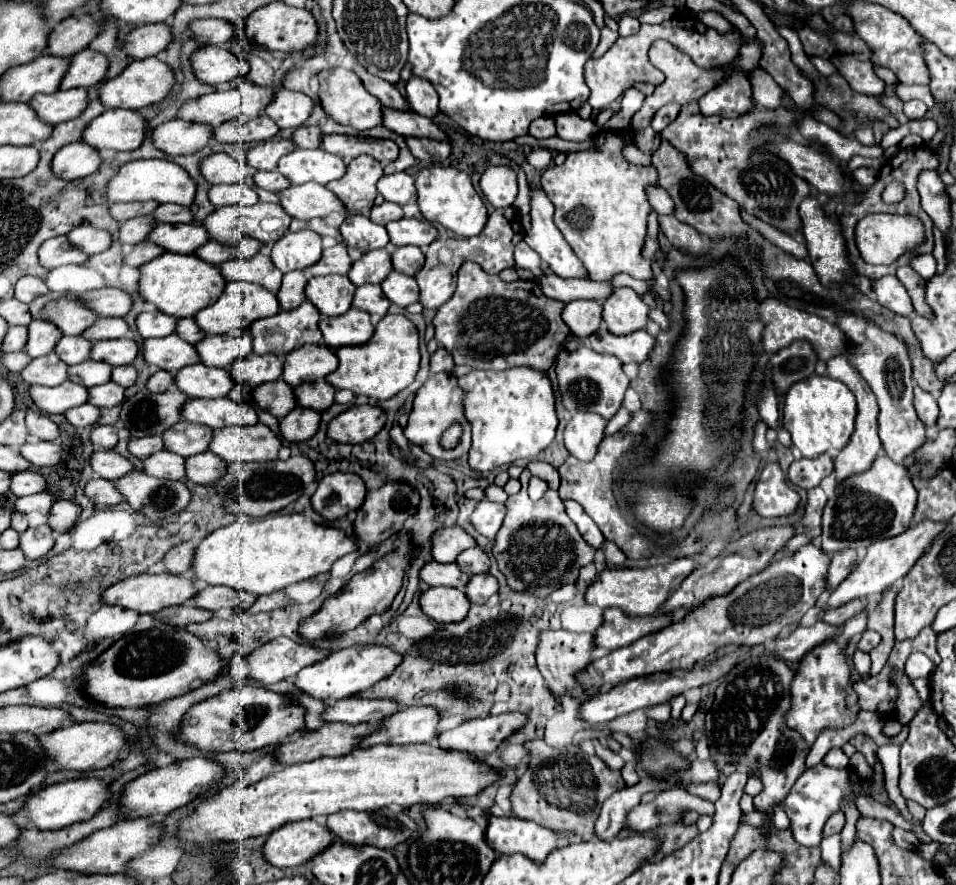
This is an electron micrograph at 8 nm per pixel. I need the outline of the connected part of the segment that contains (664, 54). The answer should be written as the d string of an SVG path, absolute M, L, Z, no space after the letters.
M658 40L658 42L652 44L652 48L650 48L650 62L666 74L666 80L660 86L656 86L652 96L648 96L644 100L644 106L634 114L632 126L628 128L626 136L630 136L630 130L634 130L634 128L648 126L652 116L654 116L654 112L660 106L664 106L668 102L676 102L676 104L684 104L686 106L692 100L698 100L698 96L702 96L702 92L706 88L710 88L710 84L714 84L714 72L702 72L702 68L698 68L688 56L682 56L682 52L678 52L676 48L670 48L670 44L666 44L666 40Z

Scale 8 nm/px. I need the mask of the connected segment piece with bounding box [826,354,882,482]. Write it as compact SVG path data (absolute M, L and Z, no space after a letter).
M844 354L828 360L828 372L826 372L830 378L836 378L840 382L844 382L852 394L856 396L856 402L858 402L858 416L856 416L856 430L848 442L848 446L844 450L840 450L840 454L834 458L834 472L836 472L836 480L842 482L846 478L850 478L852 474L860 474L864 470L868 470L872 466L872 462L876 460L878 452L880 452L880 438L878 438L878 424L876 424L876 416L878 416L878 402L876 402L876 396L870 392L866 380L862 380L860 376L856 376L854 368L850 368L848 364L848 358Z

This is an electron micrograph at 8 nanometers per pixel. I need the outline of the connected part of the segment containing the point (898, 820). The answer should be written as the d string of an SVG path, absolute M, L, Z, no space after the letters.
M860 794L860 796L856 798L856 806L858 806L858 810L860 810L862 816L868 816L868 818L884 818L884 820L892 822L896 827L900 827L909 832L913 831L912 824L904 820L896 810L892 810L892 808L886 806L886 804L880 804L880 802L878 802L876 798L872 798L872 796Z

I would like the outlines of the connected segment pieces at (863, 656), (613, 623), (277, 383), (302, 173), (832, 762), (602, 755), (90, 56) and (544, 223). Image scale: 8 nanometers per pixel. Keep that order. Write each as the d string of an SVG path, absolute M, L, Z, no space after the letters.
M856 650L852 660L854 660L854 668L858 670L858 674L868 676L868 670L870 670L870 656L868 656L866 652L862 652L862 650Z
M614 608L604 610L604 622L594 634L594 646L606 650L618 650L630 646L638 638L662 630L672 620L666 616L642 616L642 620L626 620L622 612L614 612Z
M282 378L266 382L266 384L258 384L252 388L250 394L256 406L260 406L262 410L270 412L276 418L286 416L286 412L290 412L296 406L292 388Z
M300 150L286 154L278 162L278 172L284 174L290 184L304 184L304 182L318 182L328 184L330 180L338 180L346 174L346 164L340 156L316 150Z
M832 748L832 750L824 756L824 764L832 766L832 768L850 768L848 756L842 752L842 748Z
M593 739L596 755L610 767L614 767L617 770L621 770L625 765L623 759L618 753L611 751L610 749L603 748L598 739Z
M90 48L80 50L70 58L68 70L62 76L60 88L90 88L106 78L108 62L106 56L98 56L98 52L90 52Z
M530 190L530 216L532 216L532 228L526 232L524 242L540 254L542 262L558 276L578 276L586 278L586 270L582 268L582 262L574 256L572 248L566 244L564 236L558 232L558 228L552 222L554 206L548 200L544 190Z

